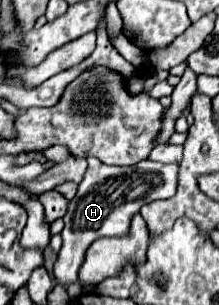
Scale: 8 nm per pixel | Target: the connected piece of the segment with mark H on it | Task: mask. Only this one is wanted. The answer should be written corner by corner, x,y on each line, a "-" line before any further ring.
87,157
87,173
79,185
77,195
69,201
67,215
63,217
63,247
53,267
55,283
69,285
77,281
77,271
83,263
85,251
89,245
99,237
115,237
125,235
129,231
131,217
139,213
139,209
157,199
169,199
175,195
177,189
177,165
165,165
155,161
141,161
131,167
115,167
105,165
95,157

